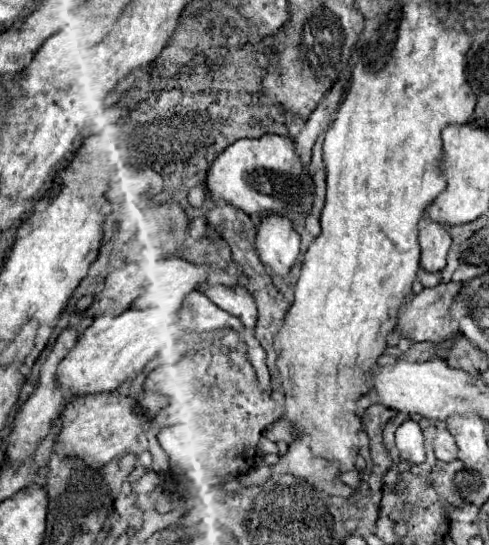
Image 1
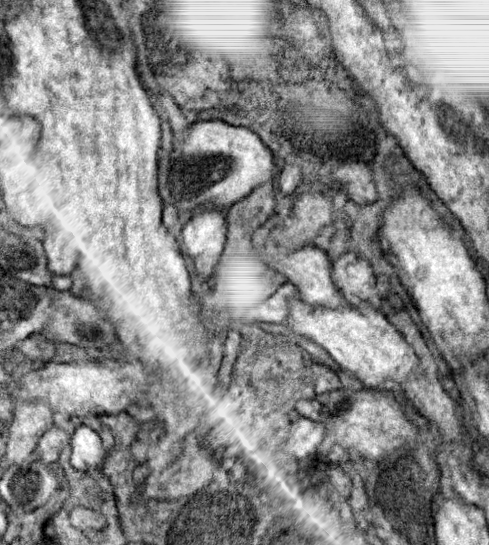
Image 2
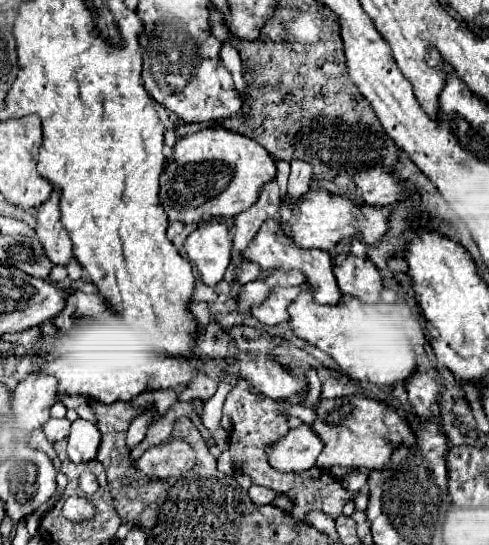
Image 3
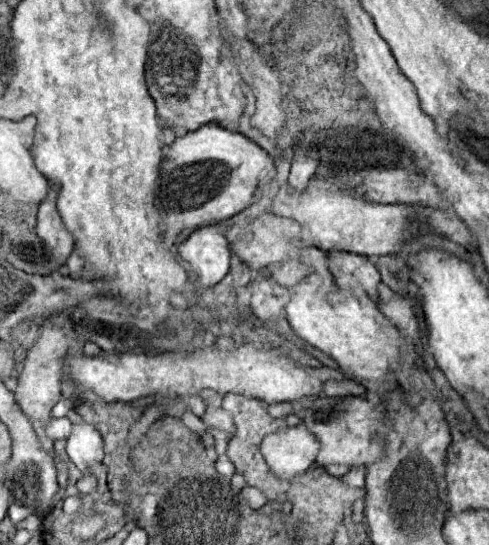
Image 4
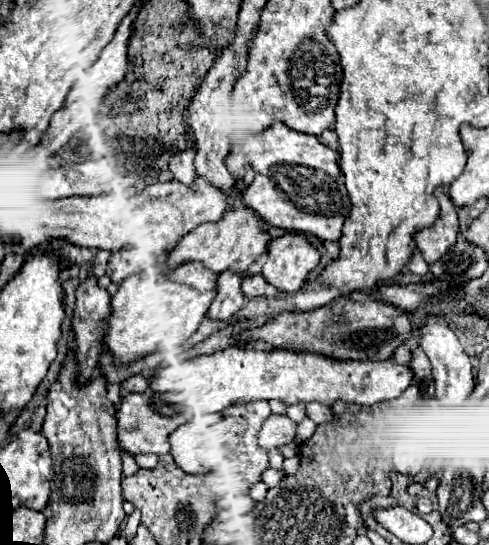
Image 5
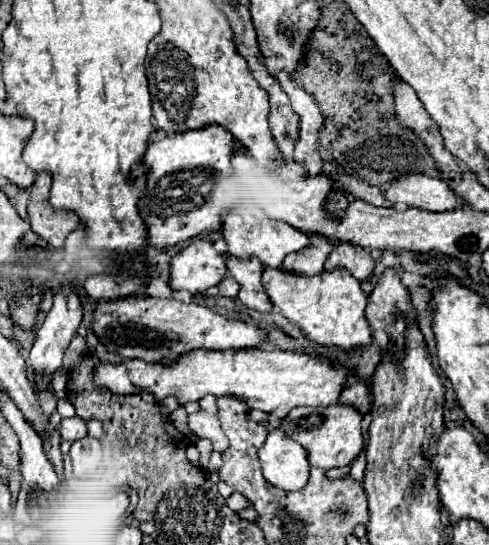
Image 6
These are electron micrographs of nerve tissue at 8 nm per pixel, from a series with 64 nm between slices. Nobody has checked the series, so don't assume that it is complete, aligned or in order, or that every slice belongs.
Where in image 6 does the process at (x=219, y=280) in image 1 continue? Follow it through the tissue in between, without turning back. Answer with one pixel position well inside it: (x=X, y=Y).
(x=228, y=288)

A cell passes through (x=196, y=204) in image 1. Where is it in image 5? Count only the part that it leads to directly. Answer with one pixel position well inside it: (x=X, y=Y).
(x=180, y=165)

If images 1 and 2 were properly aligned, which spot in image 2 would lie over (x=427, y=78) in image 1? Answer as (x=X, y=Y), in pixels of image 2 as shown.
(x=53, y=68)

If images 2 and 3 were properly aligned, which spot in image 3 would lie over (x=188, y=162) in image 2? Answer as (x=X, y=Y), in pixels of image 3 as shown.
(x=194, y=170)

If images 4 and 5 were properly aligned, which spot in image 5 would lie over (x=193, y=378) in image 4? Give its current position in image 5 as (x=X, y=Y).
(x=299, y=383)

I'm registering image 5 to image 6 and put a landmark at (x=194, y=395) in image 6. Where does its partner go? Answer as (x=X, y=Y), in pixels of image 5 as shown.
(x=290, y=402)

